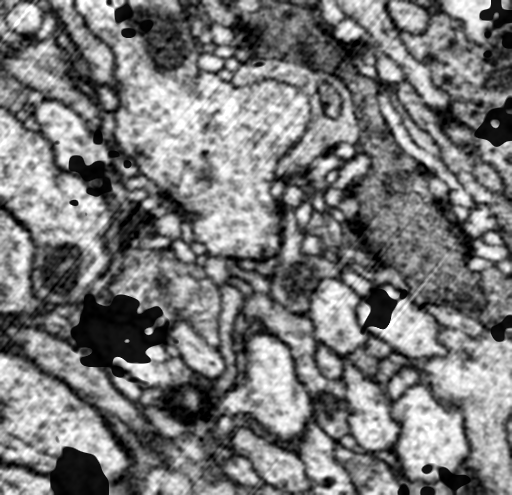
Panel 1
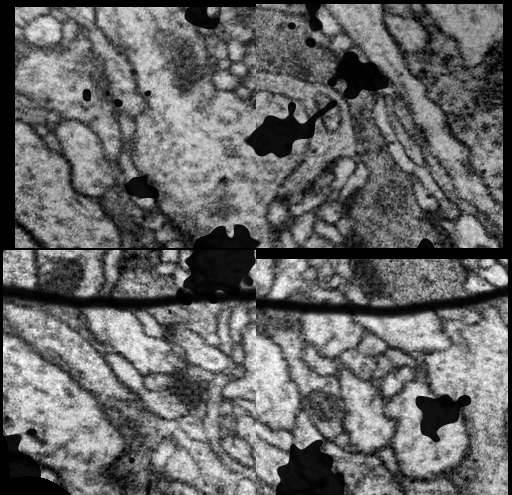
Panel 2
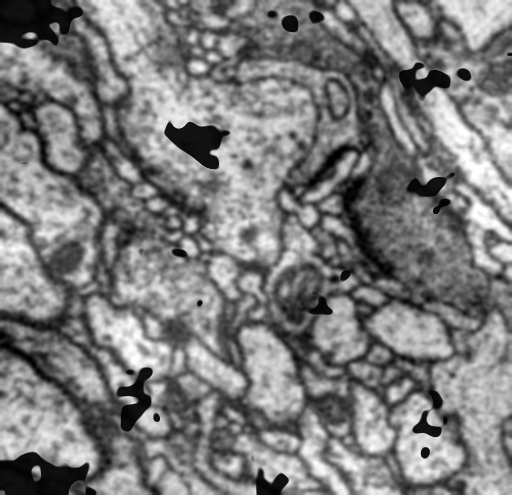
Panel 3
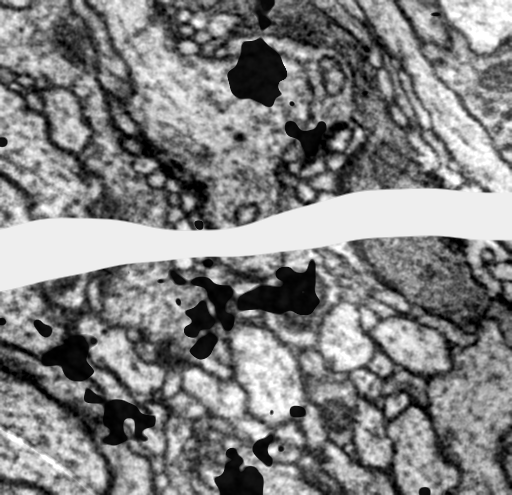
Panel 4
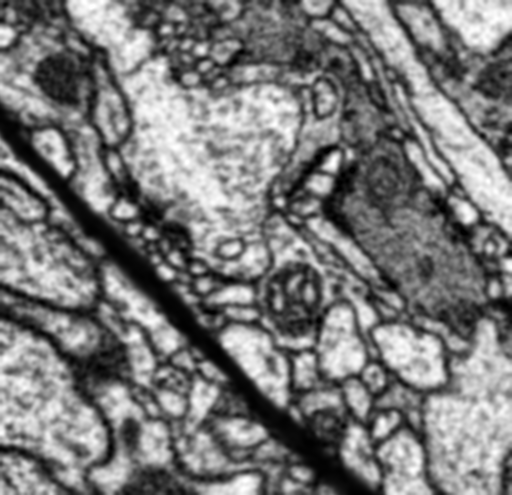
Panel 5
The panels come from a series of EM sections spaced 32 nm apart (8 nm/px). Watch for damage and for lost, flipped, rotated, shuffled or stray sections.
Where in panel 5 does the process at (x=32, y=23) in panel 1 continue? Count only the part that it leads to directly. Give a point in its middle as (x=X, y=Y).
(x=0, y=37)

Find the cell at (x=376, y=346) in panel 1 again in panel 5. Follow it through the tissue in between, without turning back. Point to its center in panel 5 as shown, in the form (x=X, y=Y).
(x=373, y=374)

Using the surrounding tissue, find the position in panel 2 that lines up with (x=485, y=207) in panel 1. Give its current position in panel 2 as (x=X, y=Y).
(x=471, y=220)

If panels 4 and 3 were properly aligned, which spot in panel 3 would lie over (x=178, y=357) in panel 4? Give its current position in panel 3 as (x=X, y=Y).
(x=186, y=338)

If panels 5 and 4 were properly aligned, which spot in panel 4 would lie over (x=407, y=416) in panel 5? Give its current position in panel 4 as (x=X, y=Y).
(x=414, y=400)

